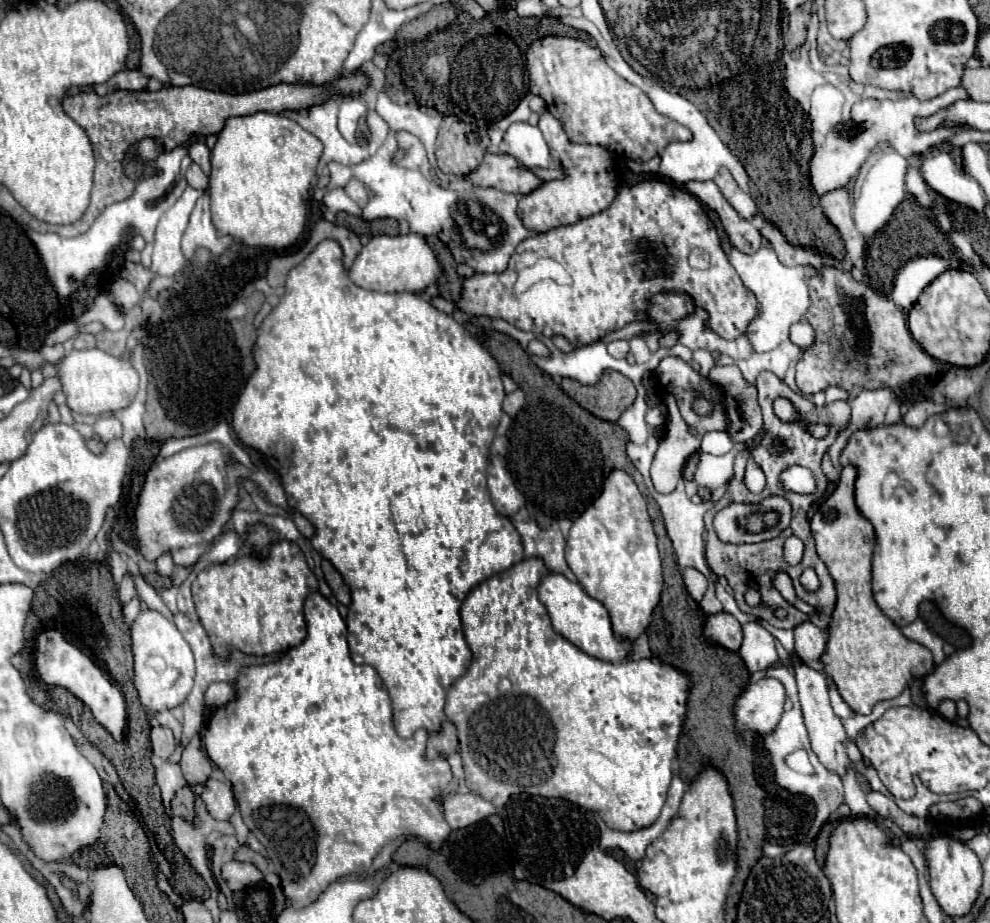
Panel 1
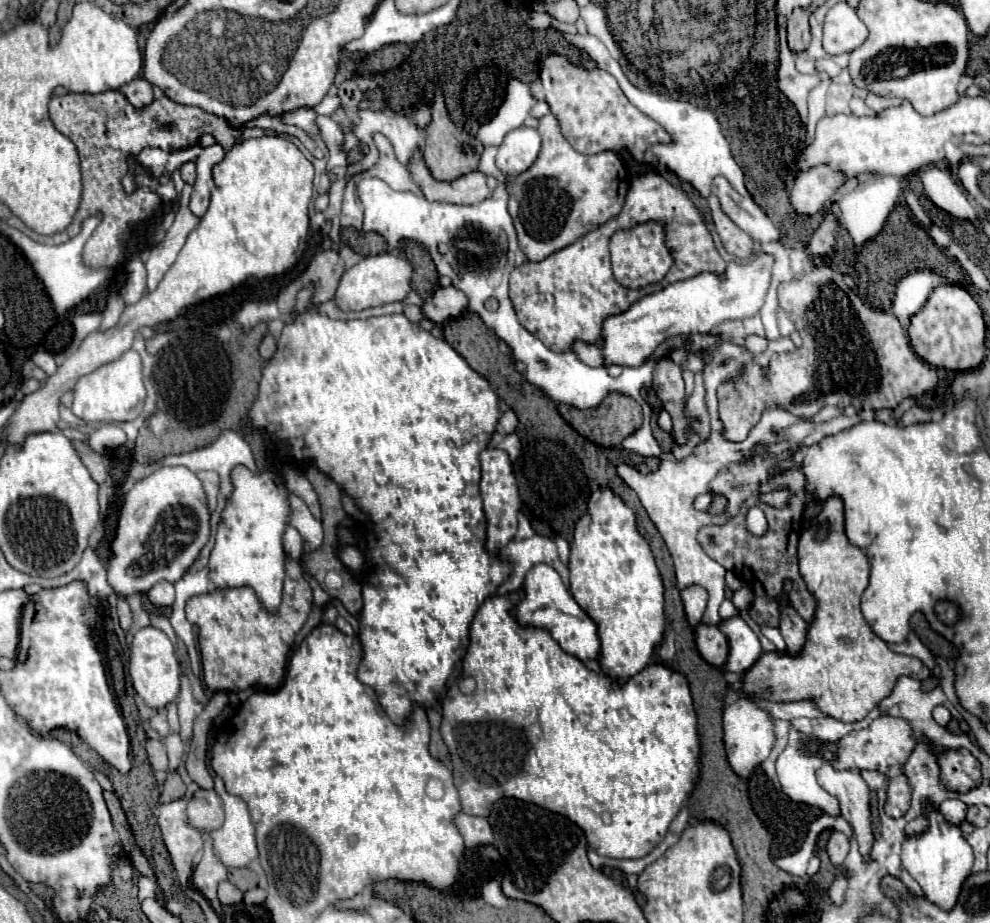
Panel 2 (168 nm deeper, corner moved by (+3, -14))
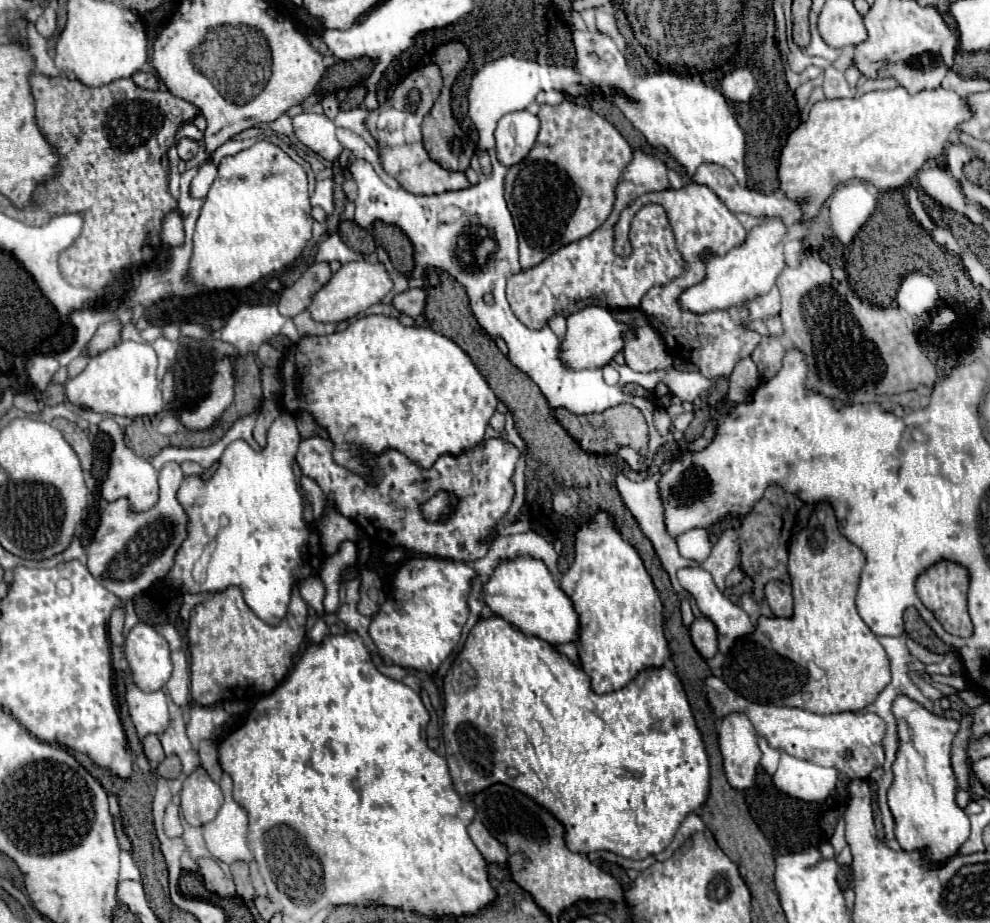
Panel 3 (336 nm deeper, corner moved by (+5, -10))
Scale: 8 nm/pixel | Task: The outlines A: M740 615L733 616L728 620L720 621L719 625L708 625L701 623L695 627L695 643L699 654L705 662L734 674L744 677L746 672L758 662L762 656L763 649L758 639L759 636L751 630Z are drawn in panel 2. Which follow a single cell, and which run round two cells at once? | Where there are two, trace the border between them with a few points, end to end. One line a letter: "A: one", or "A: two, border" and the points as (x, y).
A: two, border (719, 625), (719, 629), (728, 644), (728, 658), (725, 661), (724, 667)

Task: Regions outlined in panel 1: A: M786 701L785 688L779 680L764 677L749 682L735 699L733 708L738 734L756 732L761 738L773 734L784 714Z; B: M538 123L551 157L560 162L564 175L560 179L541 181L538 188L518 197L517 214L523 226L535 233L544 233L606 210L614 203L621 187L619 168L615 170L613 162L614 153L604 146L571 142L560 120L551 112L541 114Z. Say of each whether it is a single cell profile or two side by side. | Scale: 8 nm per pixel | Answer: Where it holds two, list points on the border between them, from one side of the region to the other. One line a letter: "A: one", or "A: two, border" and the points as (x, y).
A: one
B: one

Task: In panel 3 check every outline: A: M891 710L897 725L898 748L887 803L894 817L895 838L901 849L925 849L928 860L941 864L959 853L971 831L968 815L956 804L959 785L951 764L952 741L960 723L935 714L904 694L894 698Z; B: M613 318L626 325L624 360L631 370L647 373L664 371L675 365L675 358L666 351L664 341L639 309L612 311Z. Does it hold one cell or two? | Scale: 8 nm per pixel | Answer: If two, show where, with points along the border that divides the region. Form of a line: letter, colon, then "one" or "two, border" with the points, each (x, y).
A: one
B: one

